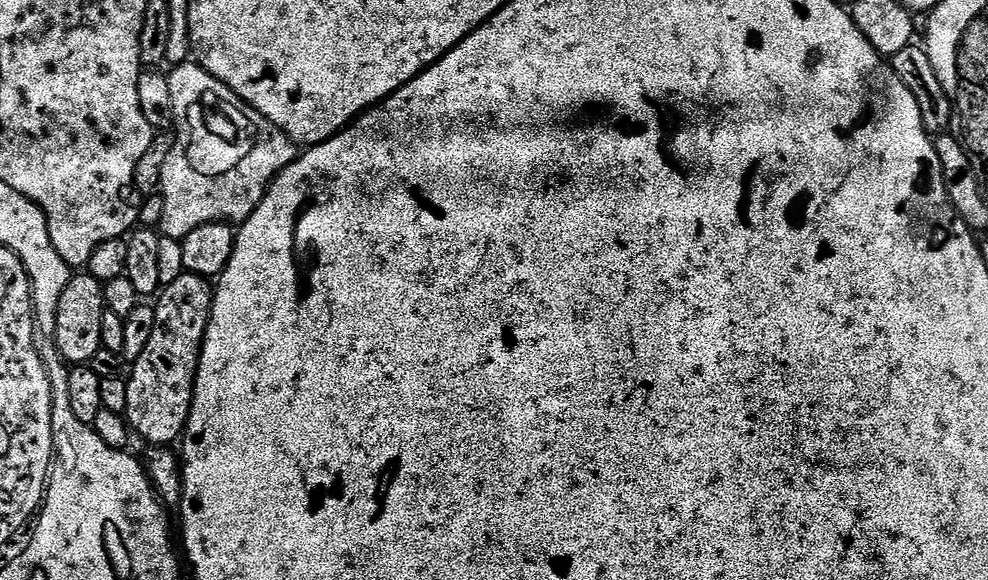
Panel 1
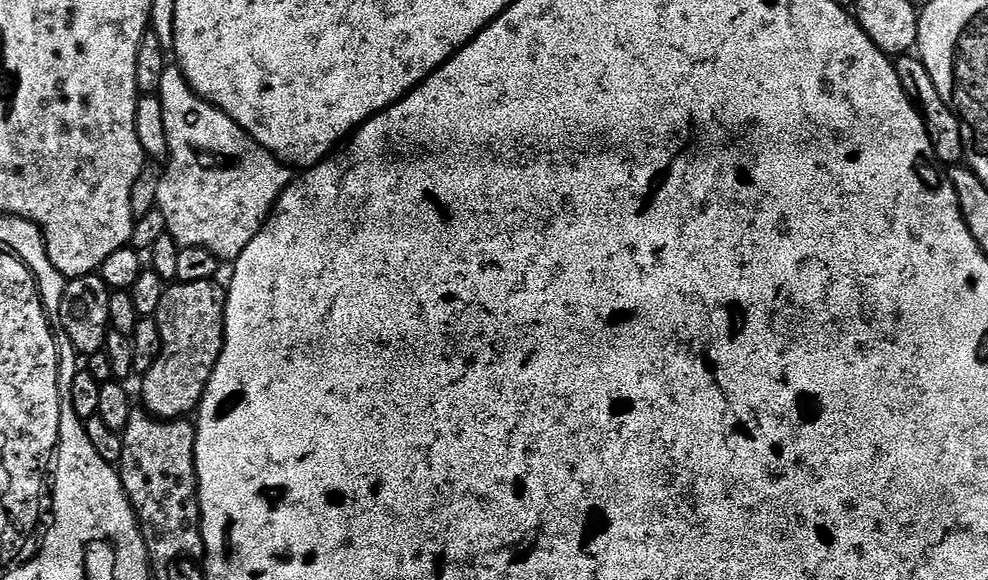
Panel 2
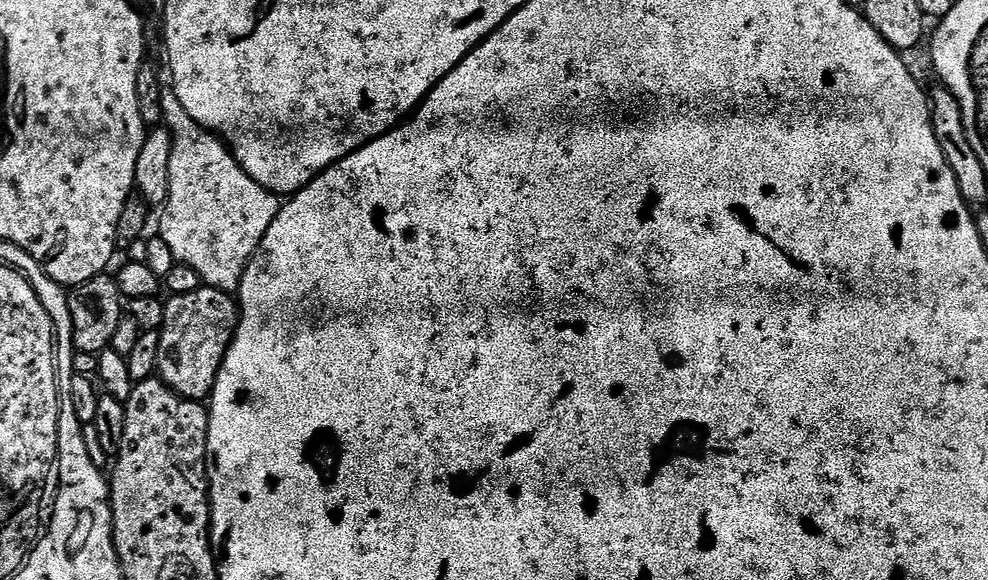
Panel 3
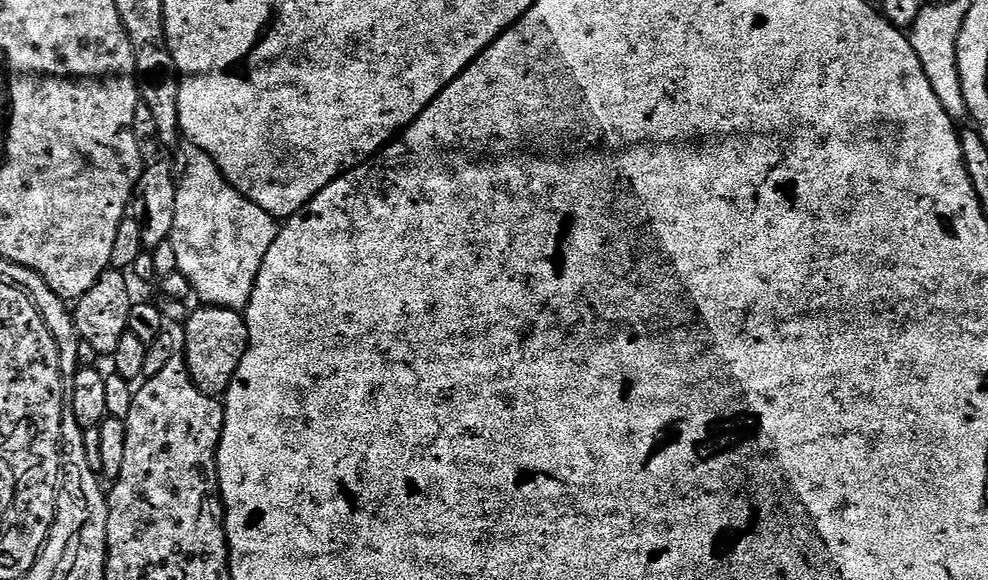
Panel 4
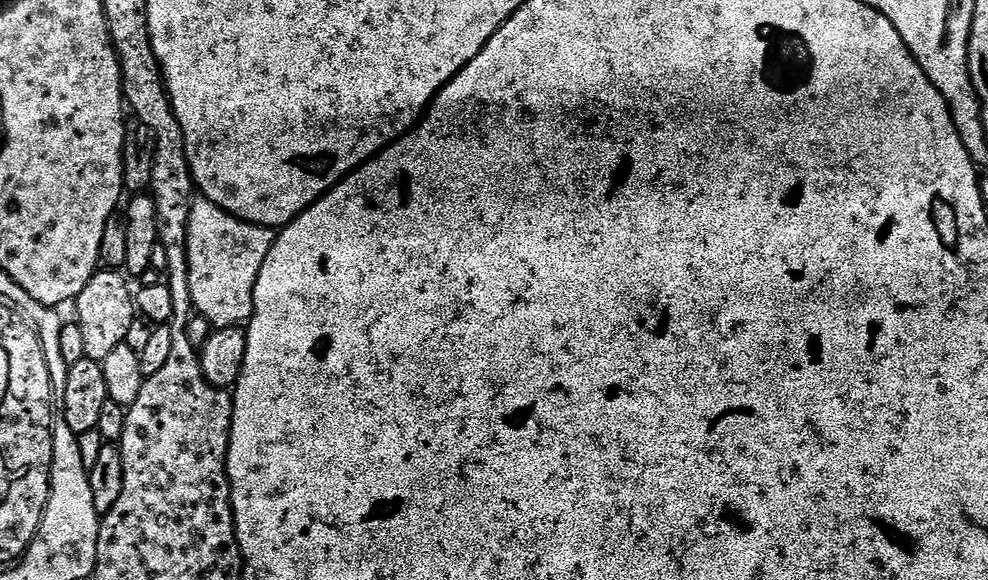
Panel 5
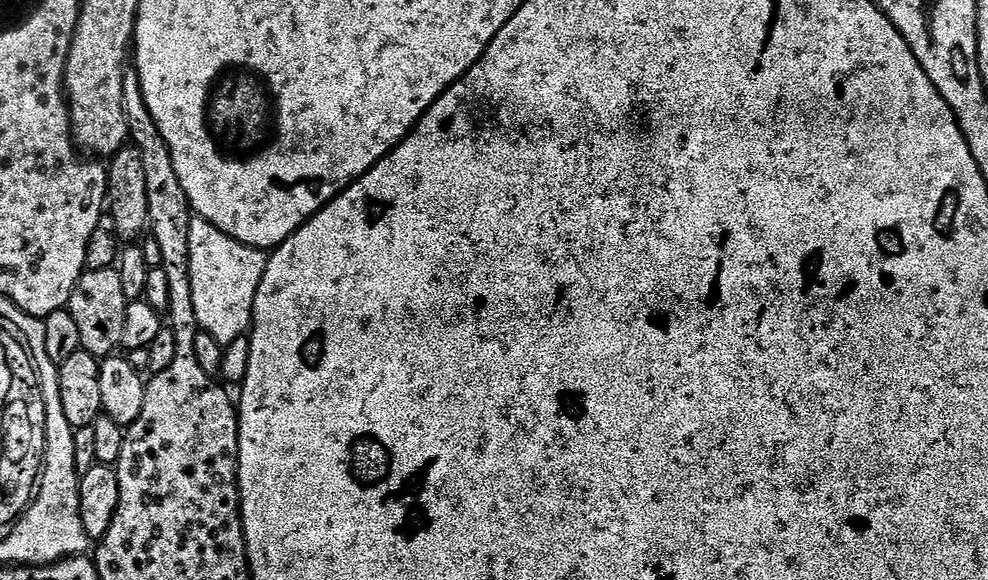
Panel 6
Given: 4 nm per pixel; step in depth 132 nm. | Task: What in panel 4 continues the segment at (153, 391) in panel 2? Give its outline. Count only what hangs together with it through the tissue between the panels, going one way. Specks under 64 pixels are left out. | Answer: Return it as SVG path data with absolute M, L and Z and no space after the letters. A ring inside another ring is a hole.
M200 306L189 311L184 326L184 365L188 376L207 396L223 397L232 381L232 376L242 360L242 354L248 349L248 321L235 308L214 308Z

